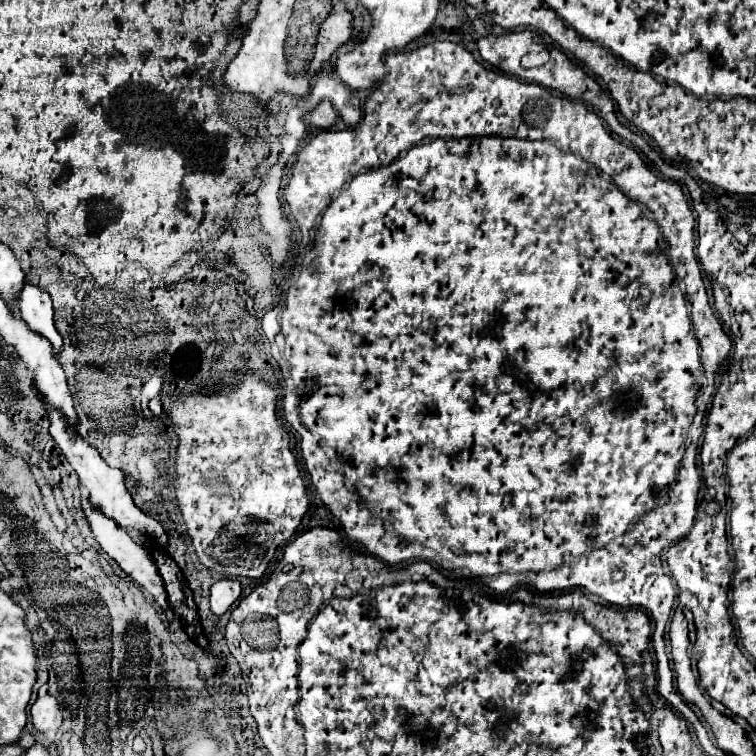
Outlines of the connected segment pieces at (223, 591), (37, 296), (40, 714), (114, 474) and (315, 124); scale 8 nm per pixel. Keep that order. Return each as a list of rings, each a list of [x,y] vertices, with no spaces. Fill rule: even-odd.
[[[219,580],[211,586],[211,612],[223,616],[241,596],[241,584],[237,580]]]
[[[23,282],[21,292],[17,294],[17,308],[23,316],[23,320],[27,320],[27,324],[31,328],[35,328],[35,332],[47,336],[47,340],[53,346],[55,356],[61,350],[61,336],[53,326],[53,306],[51,306],[51,296],[41,290],[39,286],[31,284],[31,282]]]
[[[51,694],[39,696],[35,700],[35,704],[31,706],[31,718],[33,718],[33,726],[39,732],[45,732],[45,734],[47,732],[55,732],[61,726],[61,722],[63,722],[57,698],[51,696]]]
[[[45,408],[47,410],[47,416],[49,416],[49,432],[51,436],[55,438],[57,446],[63,450],[67,462],[73,466],[73,470],[77,472],[79,480],[81,480],[81,486],[85,490],[89,490],[89,496],[91,496],[91,504],[97,504],[97,508],[103,508],[103,514],[111,516],[117,524],[121,524],[121,528],[133,528],[137,530],[141,536],[151,536],[155,540],[155,544],[159,544],[161,548],[167,546],[167,534],[163,532],[161,524],[155,522],[153,518],[149,518],[147,514],[143,514],[135,504],[133,504],[133,498],[131,494],[127,492],[125,488],[125,482],[123,482],[123,472],[117,470],[117,468],[111,468],[107,466],[107,462],[101,458],[101,454],[81,438],[81,434],[77,432],[77,426],[69,424],[67,416],[63,412],[59,412],[57,408]]]
[[[319,104],[315,110],[311,110],[303,116],[303,122],[309,124],[311,128],[325,130],[325,128],[331,128],[339,122],[339,114],[335,112],[335,108],[331,104]]]

